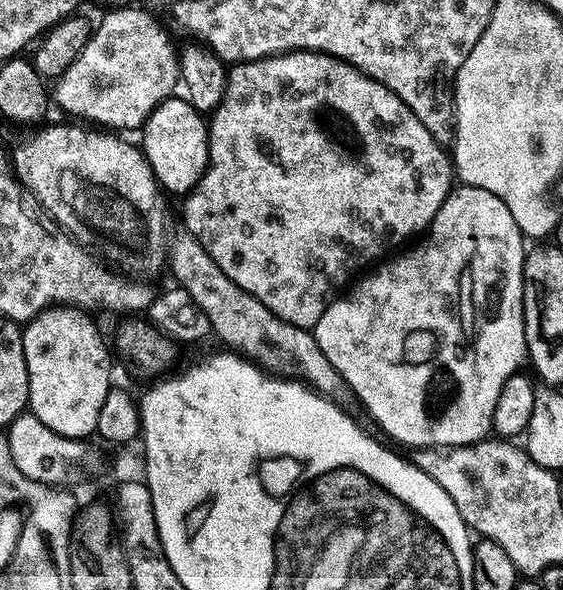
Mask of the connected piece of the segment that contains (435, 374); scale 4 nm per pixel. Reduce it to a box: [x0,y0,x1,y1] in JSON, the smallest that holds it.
[311,184,529,451]

